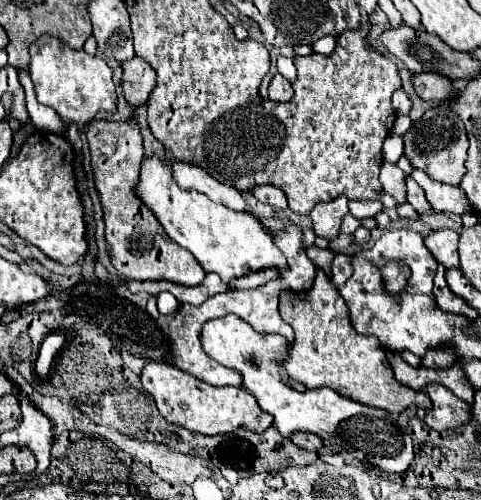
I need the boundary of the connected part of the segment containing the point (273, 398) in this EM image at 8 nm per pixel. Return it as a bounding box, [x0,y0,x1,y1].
[202,315,414,473]

